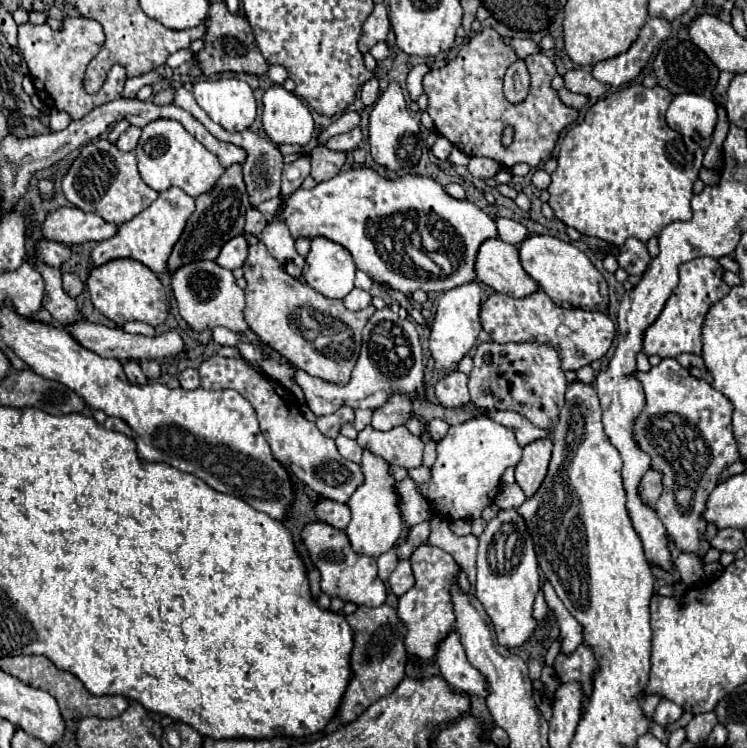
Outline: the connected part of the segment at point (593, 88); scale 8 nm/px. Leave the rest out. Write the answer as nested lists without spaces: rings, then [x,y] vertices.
[[[572,69],[564,75],[564,81],[566,81],[566,87],[572,91],[572,93],[582,93],[582,95],[588,95],[592,99],[598,99],[602,97],[610,85],[604,85],[600,81],[596,81],[592,77],[590,71],[586,69]]]

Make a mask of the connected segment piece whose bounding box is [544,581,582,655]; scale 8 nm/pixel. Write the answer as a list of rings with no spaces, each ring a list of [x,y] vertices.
[[[546,581],[544,583],[544,597],[548,607],[554,611],[554,615],[558,617],[558,639],[560,639],[560,653],[564,655],[572,655],[574,649],[582,643],[582,627],[580,623],[576,623],[576,619],[566,611],[566,607],[560,603],[558,595],[554,593],[552,585]]]

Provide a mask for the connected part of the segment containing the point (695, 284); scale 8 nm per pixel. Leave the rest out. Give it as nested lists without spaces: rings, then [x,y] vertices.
[[[696,257],[678,267],[680,283],[666,301],[660,317],[644,333],[644,353],[660,357],[676,357],[680,353],[702,353],[702,327],[706,313],[712,305],[724,299],[730,293],[730,287],[724,283],[724,267],[714,257]]]

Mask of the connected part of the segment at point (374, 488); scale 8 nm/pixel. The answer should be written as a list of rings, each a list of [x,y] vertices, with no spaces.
[[[364,449],[360,467],[362,467],[364,481],[348,499],[348,507],[352,511],[352,521],[346,529],[346,535],[356,553],[380,557],[382,553],[390,551],[396,545],[396,541],[402,533],[400,495],[396,491],[396,479],[390,473],[390,465],[382,457],[376,457],[370,449]]]

